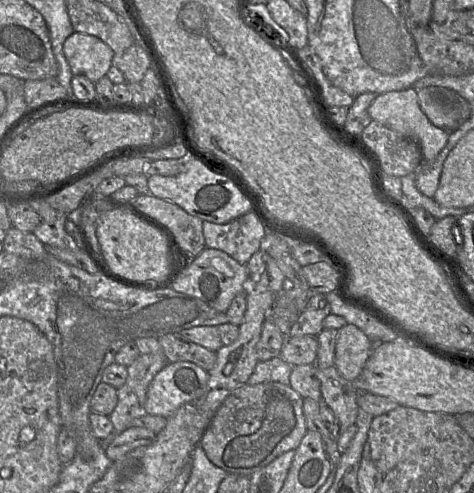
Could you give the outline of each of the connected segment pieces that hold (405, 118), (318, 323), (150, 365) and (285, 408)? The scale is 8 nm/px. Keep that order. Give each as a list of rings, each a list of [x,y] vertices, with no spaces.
[[[412,87],[378,95],[369,107],[369,114],[372,120],[376,120],[395,132],[415,140],[420,146],[423,163],[432,163],[448,143],[448,131],[432,124],[421,109],[418,93]]]
[[[314,293],[308,299],[304,310],[293,324],[289,336],[317,336],[321,330],[324,318],[330,313],[330,305],[326,296]]]
[[[164,353],[145,354],[127,367],[126,382],[117,389],[118,402],[108,416],[113,424],[113,433],[100,441],[102,447],[110,445],[114,437],[131,427],[133,420],[147,414],[145,403],[148,387],[156,374],[168,363]]]
[[[245,384],[224,400],[200,439],[208,459],[228,474],[249,477],[281,454],[296,450],[308,431],[303,398],[290,385]]]

